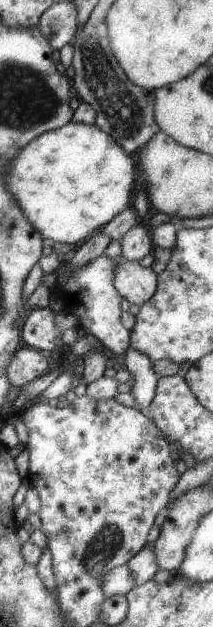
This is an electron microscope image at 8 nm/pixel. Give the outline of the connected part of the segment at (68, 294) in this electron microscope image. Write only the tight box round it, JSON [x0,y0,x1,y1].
[49,255,130,358]

